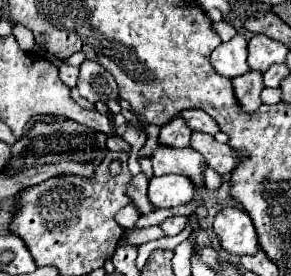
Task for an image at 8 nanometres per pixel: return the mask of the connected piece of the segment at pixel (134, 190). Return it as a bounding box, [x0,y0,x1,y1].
[127,172,153,214]

